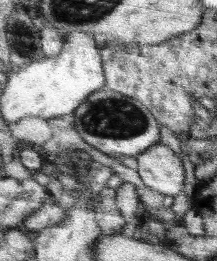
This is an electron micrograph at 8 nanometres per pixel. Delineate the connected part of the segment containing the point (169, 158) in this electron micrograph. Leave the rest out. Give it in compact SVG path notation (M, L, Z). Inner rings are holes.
M153 144L137 155L137 161L137 172L146 187L172 197L182 192L184 167L167 145Z

